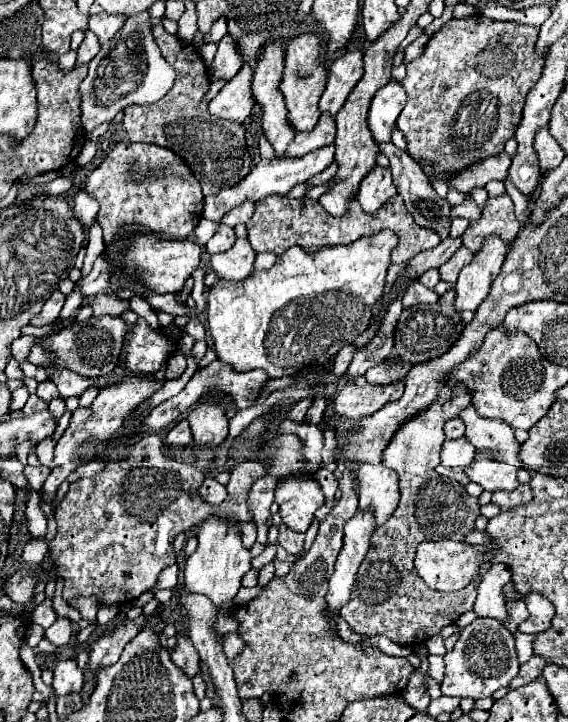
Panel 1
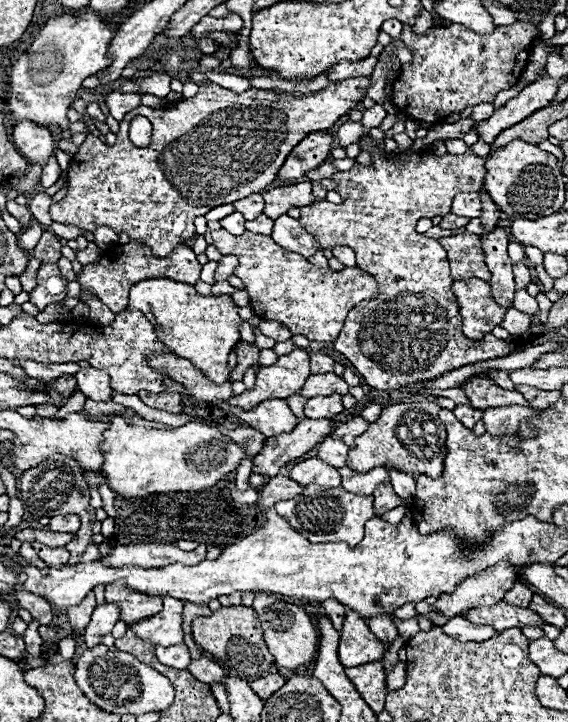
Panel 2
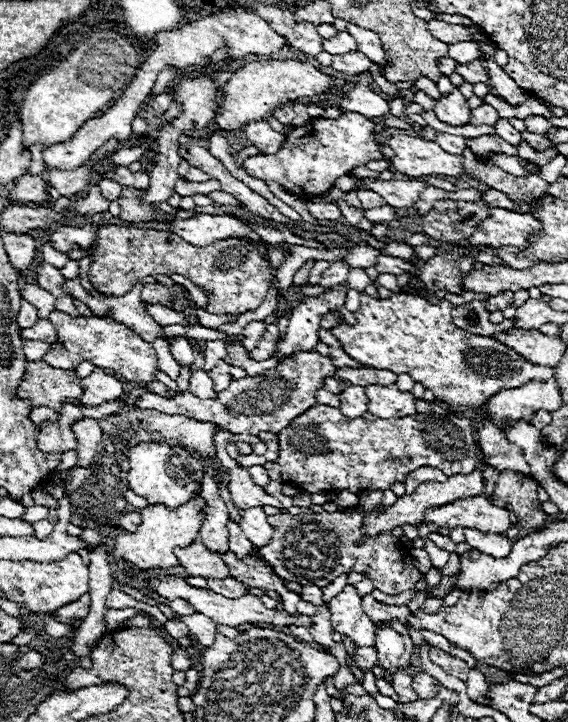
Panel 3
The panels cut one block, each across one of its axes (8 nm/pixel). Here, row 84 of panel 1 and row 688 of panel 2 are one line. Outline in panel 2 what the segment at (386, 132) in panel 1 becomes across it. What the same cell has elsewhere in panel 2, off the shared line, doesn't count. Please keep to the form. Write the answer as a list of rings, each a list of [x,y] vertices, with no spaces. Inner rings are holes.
[[[398,662],[392,666],[392,670],[386,670],[386,692],[396,692],[406,682],[406,664]]]

